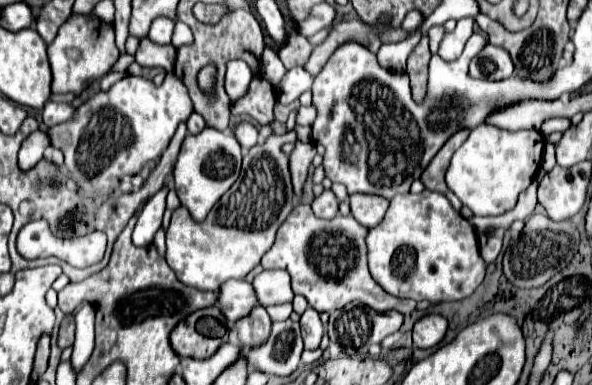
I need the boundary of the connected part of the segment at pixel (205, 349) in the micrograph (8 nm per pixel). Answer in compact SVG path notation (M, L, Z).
M197 311L197 313L189 315L185 321L181 321L177 325L177 329L173 329L169 339L171 339L171 347L175 349L175 353L179 357L207 359L227 341L227 335L221 335L221 337L203 335L201 329L197 329L197 327L201 327L203 317L205 317L205 313Z

